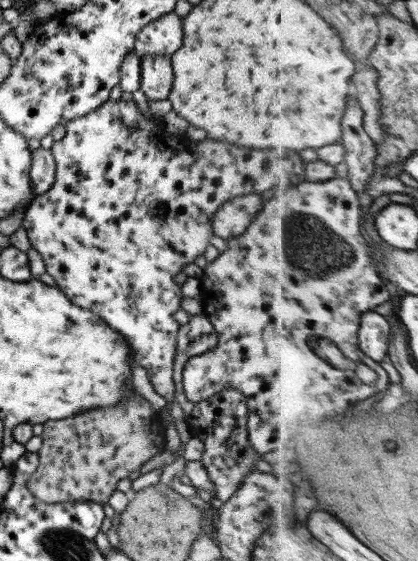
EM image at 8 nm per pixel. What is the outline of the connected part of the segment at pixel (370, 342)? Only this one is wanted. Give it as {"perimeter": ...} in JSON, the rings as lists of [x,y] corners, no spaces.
{"perimeter":[[[375,311],[363,314],[360,328],[360,348],[374,360],[381,362],[389,356],[389,344],[392,336],[389,319]]]}

